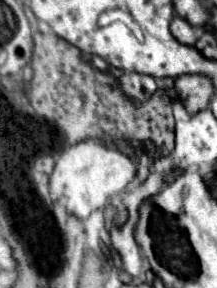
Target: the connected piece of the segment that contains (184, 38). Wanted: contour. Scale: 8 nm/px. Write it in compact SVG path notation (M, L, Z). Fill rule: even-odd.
M175 17L171 21L171 33L183 45L191 45L193 47L197 43L197 35L195 35L193 27L189 27L189 23L185 23L185 19L181 19L181 17Z

